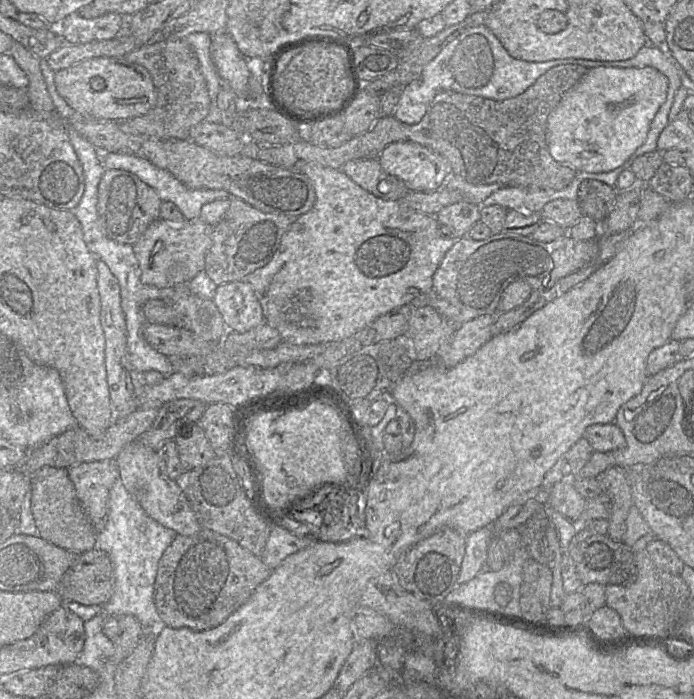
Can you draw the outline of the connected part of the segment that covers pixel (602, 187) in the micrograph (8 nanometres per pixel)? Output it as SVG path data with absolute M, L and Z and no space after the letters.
M586 179L580 184L577 201L583 215L601 224L611 212L617 195L616 187L597 179Z

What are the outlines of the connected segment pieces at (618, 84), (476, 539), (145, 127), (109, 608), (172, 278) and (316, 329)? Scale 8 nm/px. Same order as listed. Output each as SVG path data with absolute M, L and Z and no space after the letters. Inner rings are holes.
M594 67L574 85L561 99L559 104L550 113L547 121L547 145L551 156L558 162L573 167L577 172L603 173L610 172L622 166L646 140L650 125L661 105L665 102L668 93L668 78L653 67Z
M496 521L466 535L466 547L456 586L466 583L481 572L486 564L490 540L495 537Z
M186 38L143 45L123 57L148 71L156 90L156 103L147 114L118 122L119 129L136 136L190 140L190 129L206 119L211 100L200 62Z
M120 476L110 491L109 513L104 529L97 533L96 547L104 551L114 567L116 586L111 599L104 605L82 605L77 602L63 604L79 616L84 622L89 621L103 611L108 616L134 616L146 631L152 631L154 640L165 628L154 601L154 584L159 561L178 534L151 518L129 494Z
M163 219L153 221L133 245L141 269L141 282L160 289L187 285L204 270L212 227L199 219L189 220L186 224L173 224Z
M299 160L294 165L293 169L307 176L312 183L316 194L315 203L307 213L294 219L293 223L282 236L280 245L271 261L241 279L248 282L253 287L255 295L262 307L265 323L279 332L282 341L293 345L341 341L366 328L378 317L410 303L414 299L429 292L433 285L434 273L447 251L456 242L455 239L442 235L436 216L417 212L408 208L401 208L397 200L378 198L364 190L339 169L324 167L320 164L305 160Z

